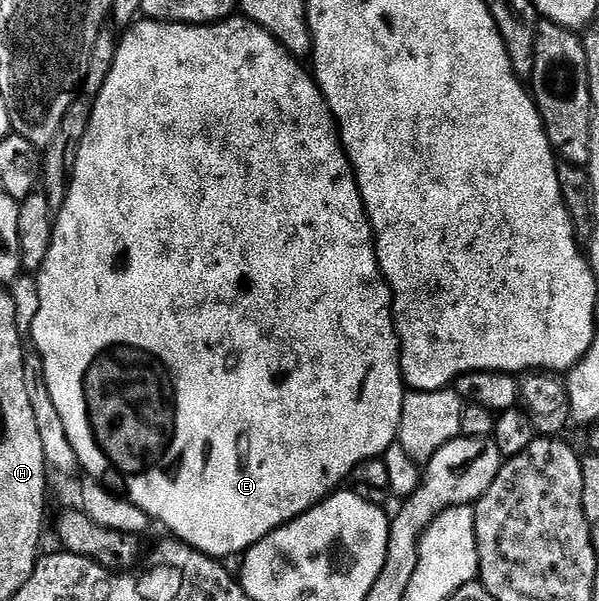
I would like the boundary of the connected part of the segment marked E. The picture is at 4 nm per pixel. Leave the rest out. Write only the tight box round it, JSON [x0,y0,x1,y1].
[33,17,407,557]

